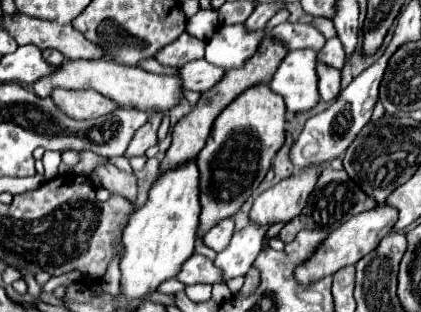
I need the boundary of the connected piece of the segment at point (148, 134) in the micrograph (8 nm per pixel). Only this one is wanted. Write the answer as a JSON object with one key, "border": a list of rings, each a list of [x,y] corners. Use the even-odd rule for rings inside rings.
{"border":[[[152,114],[150,120],[148,120],[148,124],[142,126],[142,128],[134,134],[134,138],[132,138],[132,142],[130,142],[130,146],[128,146],[126,154],[124,154],[126,158],[144,156],[150,146],[156,146],[156,144],[158,144],[156,132],[158,132],[158,126],[160,126],[160,122],[162,122],[162,116],[164,116],[164,114]]]}

